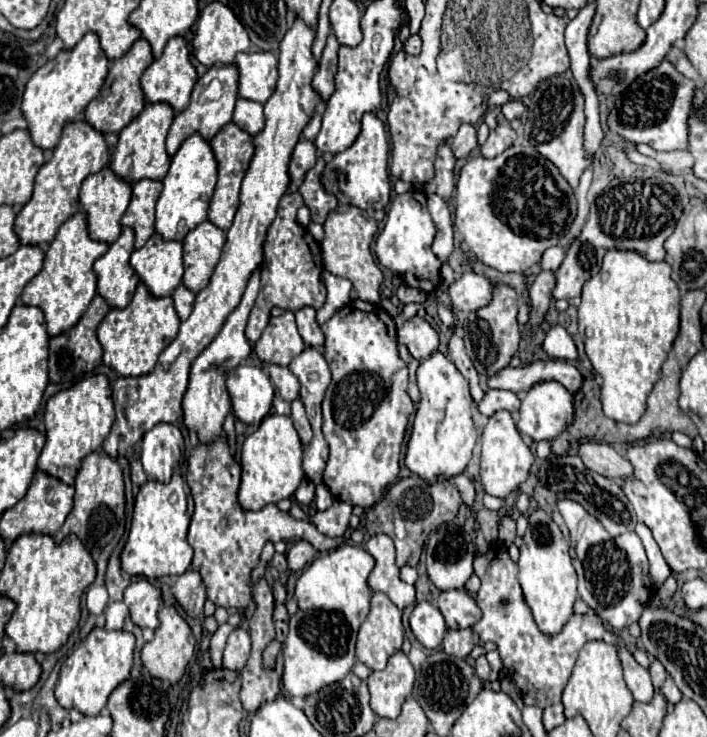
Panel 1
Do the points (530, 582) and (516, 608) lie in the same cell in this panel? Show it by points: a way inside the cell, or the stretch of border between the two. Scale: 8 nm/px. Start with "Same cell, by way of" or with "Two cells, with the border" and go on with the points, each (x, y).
Two cells, with the border (518, 563), (518, 581), (521, 585), (525, 602), (529, 606), (539, 630), (545, 636), (551, 637), (561, 633), (561, 630), (574, 613)

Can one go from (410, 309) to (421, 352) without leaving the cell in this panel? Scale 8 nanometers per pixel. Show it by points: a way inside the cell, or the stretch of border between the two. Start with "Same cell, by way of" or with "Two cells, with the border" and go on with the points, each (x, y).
Two cells, with the border (398, 329), (401, 328), (401, 326), (407, 320), (411, 320), (411, 318), (414, 318), (416, 315), (423, 314)

